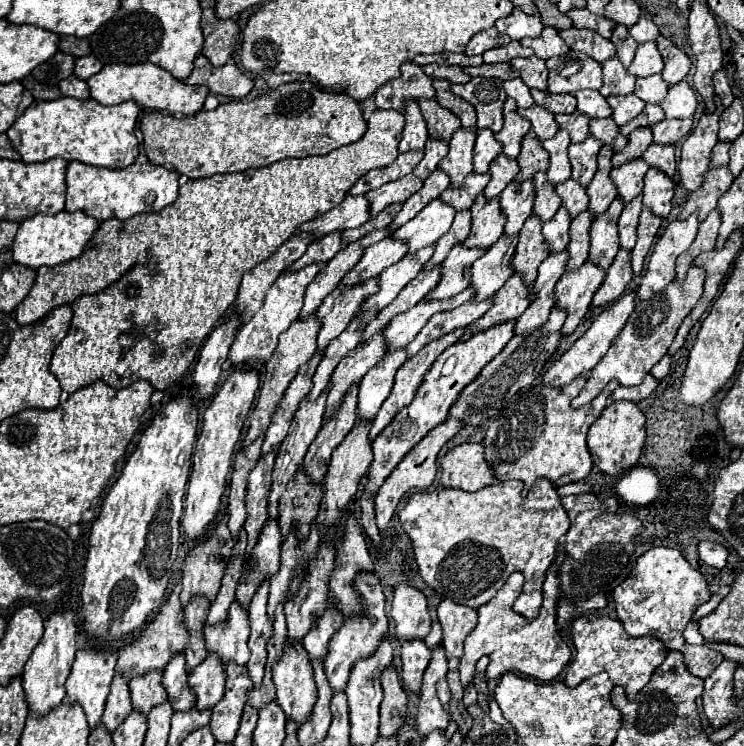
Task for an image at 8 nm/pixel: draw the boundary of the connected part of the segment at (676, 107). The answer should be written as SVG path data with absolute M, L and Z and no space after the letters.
M685 81L673 85L661 103L661 109L665 111L667 119L689 119L693 117L695 107L697 107L695 91Z

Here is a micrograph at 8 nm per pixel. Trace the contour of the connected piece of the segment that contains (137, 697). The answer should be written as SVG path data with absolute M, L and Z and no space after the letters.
M147 673L147 677L135 677L135 681L129 681L131 701L137 713L147 715L153 707L167 701L167 693L163 693L159 681L161 673Z

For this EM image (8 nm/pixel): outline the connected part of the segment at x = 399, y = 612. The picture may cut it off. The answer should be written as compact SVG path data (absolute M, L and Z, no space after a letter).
M411 585L395 587L391 617L395 621L399 641L425 639L431 631L431 617L427 611L425 595Z

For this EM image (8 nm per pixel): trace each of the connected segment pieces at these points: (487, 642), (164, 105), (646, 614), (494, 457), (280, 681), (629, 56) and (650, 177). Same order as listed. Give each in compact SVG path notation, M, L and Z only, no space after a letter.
M563 551L559 553L559 557L553 561L553 565L547 571L547 579L543 585L543 605L541 605L537 619L527 619L513 611L513 603L523 591L523 583L525 583L523 573L513 573L507 579L507 583L497 591L497 595L489 603L477 609L479 623L473 629L473 633L467 637L465 655L461 657L461 665L459 665L463 687L473 679L475 663L483 655L491 657L491 663L487 667L489 679L495 679L507 671L517 671L517 673L525 673L541 681L551 681L567 667L571 659L571 649L569 645L565 645L557 627L557 603L561 595L561 579L559 579L561 555Z
M139 63L139 65L105 65L95 77L87 81L91 97L103 105L119 105L123 101L137 101L141 107L155 109L155 111L169 111L169 113L183 113L183 115L195 115L203 109L205 97L209 95L207 87L193 87L179 79L175 79L171 73L167 73L163 67L153 63Z
M657 545L649 547L637 559L637 565L633 567L631 575L613 589L617 619L623 623L625 631L633 637L639 635L659 637L667 649L681 651L685 655L687 669L703 679L707 677L707 673L711 673L711 669L715 669L715 665L719 665L719 661L723 661L723 655L709 647L689 645L683 637L683 631L691 621L695 609L701 603L709 601L709 597L711 593L707 589L703 575L685 561L681 551Z
M579 375L561 389L551 385L533 385L513 397L509 407L489 425L483 439L487 461L491 461L497 479L521 479L525 483L525 489L529 489L537 477L547 477L557 487L587 477L593 465L585 443L587 429L605 409L609 395L619 383L609 381L607 387L591 403L573 409L571 399L577 397L585 381L587 377Z
M285 645L281 661L273 667L273 683L277 689L277 705L283 709L287 721L301 727L317 701L313 669L307 661L307 651L299 645Z
M617 25L615 31L613 31L611 41L613 41L615 47L617 47L617 57L619 57L619 61L623 63L623 67L629 67L631 61L633 61L633 57L635 57L635 49L637 49L637 43L635 43L635 39L629 35L629 29Z
M649 169L645 173L645 189L643 189L643 205L651 209L657 217L667 217L671 211L673 199L673 181L659 173L659 169Z

